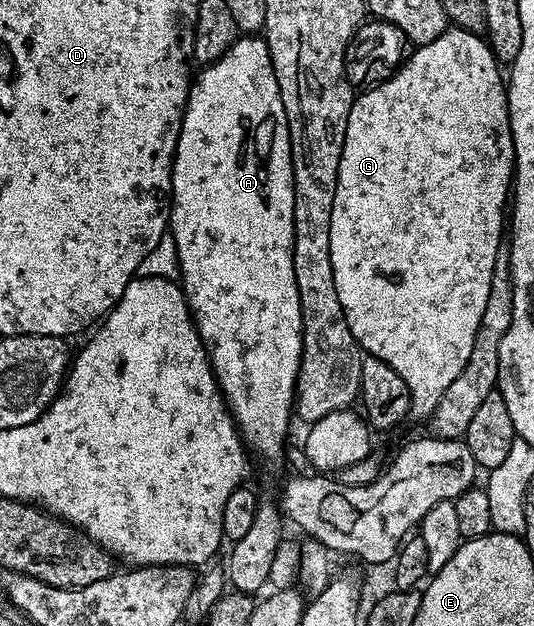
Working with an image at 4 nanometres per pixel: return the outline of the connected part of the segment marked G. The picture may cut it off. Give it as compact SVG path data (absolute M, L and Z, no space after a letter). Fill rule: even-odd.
M447 27L446 31L434 40L417 45L389 80L365 89L355 99L348 114L330 227L330 253L336 294L340 298L348 330L352 330L358 347L365 355L388 362L388 366L392 366L392 370L396 370L396 374L400 374L400 378L408 382L411 413L434 412L436 402L440 402L444 390L452 386L456 374L464 370L464 362L468 362L472 354L472 342L476 339L476 330L480 330L480 317L484 315L484 305L488 303L488 290L492 290L492 270L496 266L496 254L504 244L502 211L505 208L507 211L513 178L514 143L510 133L510 108L506 105L504 72L489 43L483 37L463 28Z

